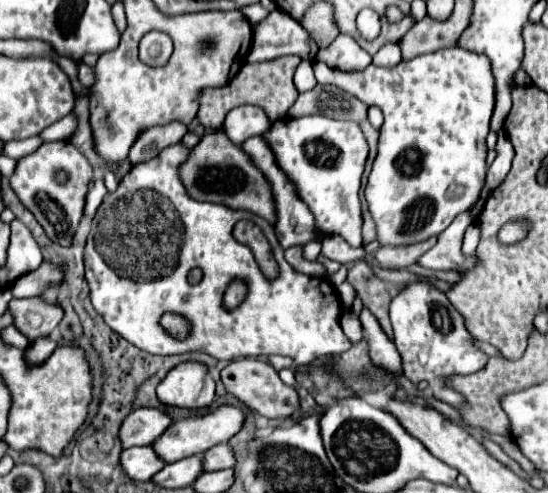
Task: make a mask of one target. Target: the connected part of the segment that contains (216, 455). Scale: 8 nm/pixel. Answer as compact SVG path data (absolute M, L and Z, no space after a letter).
M223 443L217 447L211 447L205 453L205 471L217 471L217 469L229 469L235 465L235 453L231 445Z

